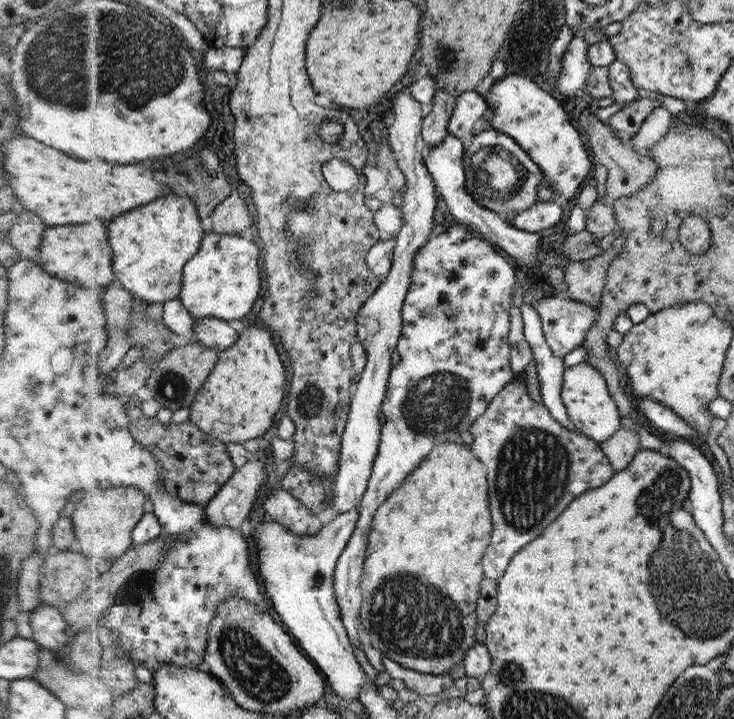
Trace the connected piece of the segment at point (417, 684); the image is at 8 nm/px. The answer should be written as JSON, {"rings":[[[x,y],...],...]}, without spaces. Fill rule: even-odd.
{"rings":[[[387,656],[383,657],[383,670],[385,670],[394,679],[396,685],[407,687],[410,692],[416,693],[416,696],[440,694],[450,688],[453,684],[452,677],[444,675],[422,674],[401,664],[390,660]]]}

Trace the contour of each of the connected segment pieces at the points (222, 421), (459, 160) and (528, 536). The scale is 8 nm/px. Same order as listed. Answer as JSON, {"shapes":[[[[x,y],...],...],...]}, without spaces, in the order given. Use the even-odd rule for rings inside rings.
{"shapes":[[[[248,327],[238,342],[220,355],[220,366],[204,383],[190,415],[203,432],[228,443],[258,439],[276,424],[288,390],[288,374],[274,336],[268,330]]],[[[447,134],[439,145],[429,148],[427,169],[435,179],[435,186],[440,191],[440,196],[444,198],[447,209],[454,217],[456,222],[476,228],[478,232],[484,233],[492,242],[496,243],[500,249],[504,249],[510,257],[514,258],[515,263],[534,266],[535,272],[539,272],[542,280],[545,280],[545,270],[540,264],[544,256],[545,241],[541,241],[540,233],[531,233],[518,230],[512,224],[508,224],[504,217],[492,210],[484,208],[475,202],[466,190],[465,170],[463,169],[463,154],[465,151],[464,143],[453,134]]],[[[518,390],[518,396],[496,396],[494,400],[488,405],[486,412],[482,417],[479,417],[478,420],[472,424],[471,429],[469,430],[474,436],[474,442],[470,446],[470,450],[482,460],[483,464],[488,466],[487,469],[487,481],[492,482],[492,522],[496,522],[496,526],[494,526],[492,533],[492,550],[488,550],[488,554],[484,554],[484,574],[488,576],[488,578],[492,578],[492,580],[498,580],[502,574],[504,574],[504,570],[506,570],[506,566],[508,566],[508,562],[512,560],[512,556],[520,550],[520,548],[524,548],[526,546],[526,542],[532,542],[534,538],[538,538],[538,534],[542,532],[542,528],[546,528],[566,506],[568,506],[568,502],[570,500],[574,500],[576,496],[580,496],[582,492],[586,492],[586,490],[590,490],[590,488],[598,488],[600,486],[604,486],[610,481],[614,475],[616,474],[615,468],[610,460],[606,456],[606,452],[602,450],[598,443],[594,440],[588,438],[587,435],[581,434],[580,432],[576,433],[574,431],[568,430],[566,426],[558,421],[558,419],[554,418],[551,414],[551,411],[548,406],[544,405],[544,403],[537,403],[534,400],[530,400],[530,396],[528,396],[528,392],[526,390]]]]}

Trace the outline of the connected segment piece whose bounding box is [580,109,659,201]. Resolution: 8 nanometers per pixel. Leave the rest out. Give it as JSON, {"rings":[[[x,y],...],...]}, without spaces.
{"rings":[[[587,109],[580,114],[584,128],[586,128],[589,136],[592,154],[594,154],[598,162],[606,166],[609,172],[606,183],[606,200],[615,201],[621,196],[632,195],[642,190],[645,186],[648,186],[655,177],[656,171],[659,169],[659,164],[648,155],[643,156],[642,154],[636,153],[630,145],[627,145],[627,142],[616,137],[607,123],[602,123],[592,109]]]}

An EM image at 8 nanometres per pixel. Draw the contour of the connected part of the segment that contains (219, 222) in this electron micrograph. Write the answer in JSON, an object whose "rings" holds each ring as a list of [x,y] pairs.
{"rings":[[[238,192],[231,194],[222,204],[219,204],[211,218],[213,230],[222,234],[248,233],[254,222],[246,200]]]}

